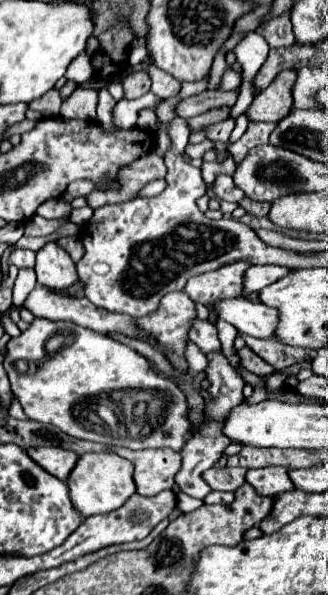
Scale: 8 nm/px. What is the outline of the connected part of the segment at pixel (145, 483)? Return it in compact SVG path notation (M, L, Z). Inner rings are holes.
M112 447L112 451L134 463L134 483L140 495L152 497L174 487L174 475L182 465L180 453L172 449L130 451L124 447Z

